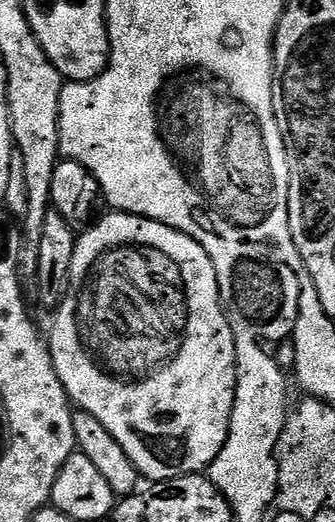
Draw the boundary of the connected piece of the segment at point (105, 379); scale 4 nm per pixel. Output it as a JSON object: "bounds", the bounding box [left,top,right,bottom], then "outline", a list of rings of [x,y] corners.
{"bounds":[50,213,236,481],"outline":[[[108,213],[108,216],[97,218],[77,238],[74,249],[74,261],[70,261],[70,281],[60,306],[54,311],[56,320],[52,323],[50,350],[54,369],[66,389],[69,400],[79,410],[90,413],[110,429],[110,437],[126,449],[126,457],[134,461],[141,476],[148,481],[177,479],[183,475],[199,475],[207,472],[208,466],[216,460],[218,453],[226,445],[230,429],[230,417],[236,404],[236,342],[232,327],[228,323],[228,314],[220,301],[220,286],[214,269],[214,261],[186,233],[170,229],[153,219],[143,219],[137,215]]]}

